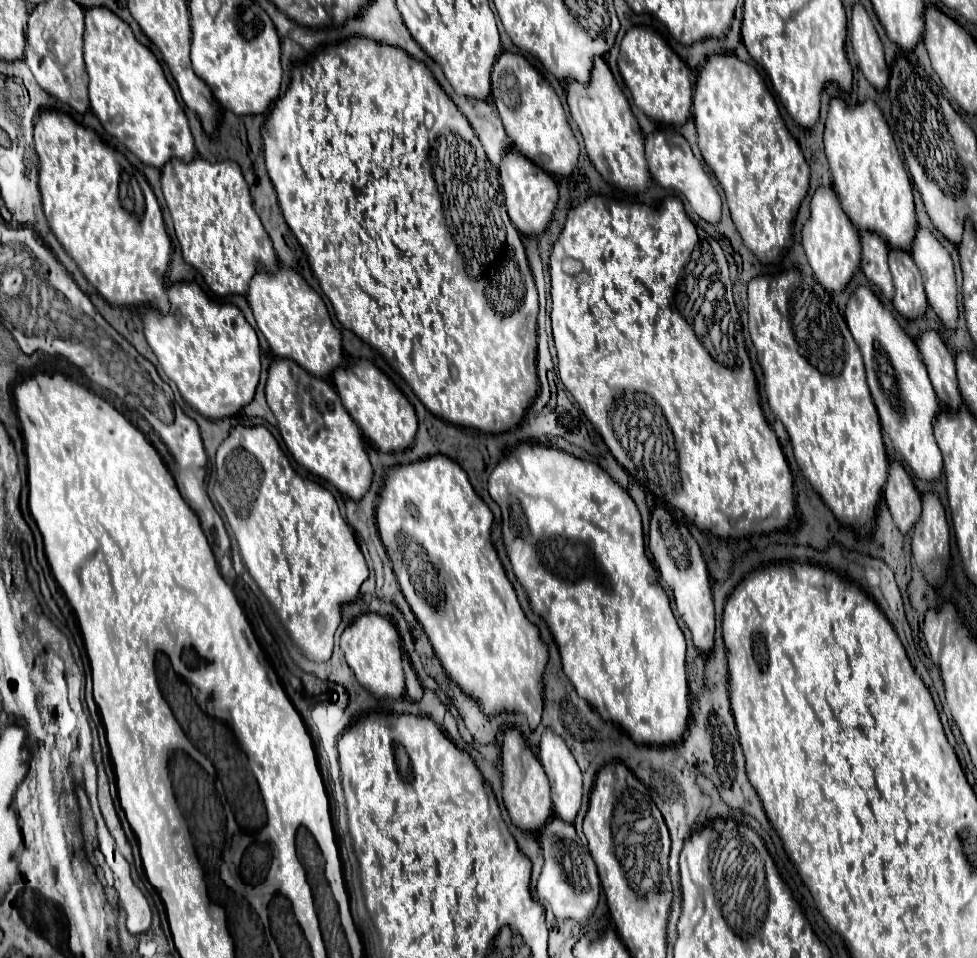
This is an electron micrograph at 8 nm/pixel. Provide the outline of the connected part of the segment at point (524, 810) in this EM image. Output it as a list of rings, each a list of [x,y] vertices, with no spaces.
[[[508,728],[502,734],[500,762],[502,762],[502,796],[504,796],[504,806],[506,806],[512,822],[524,832],[534,832],[534,830],[542,828],[542,824],[546,824],[546,820],[550,820],[550,816],[552,816],[550,782],[548,782],[548,776],[546,776],[540,760],[530,750],[528,742],[524,740],[524,736],[518,728]]]

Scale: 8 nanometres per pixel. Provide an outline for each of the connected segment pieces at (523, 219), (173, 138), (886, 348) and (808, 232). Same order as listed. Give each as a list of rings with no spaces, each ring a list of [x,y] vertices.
[[[516,150],[506,152],[498,170],[500,170],[500,186],[504,190],[506,210],[508,210],[512,224],[522,234],[542,234],[558,204],[558,188],[552,176]]]
[[[112,16],[110,22],[104,18],[100,28],[90,22],[88,32],[94,32],[86,36],[84,52],[89,77],[89,101],[104,130],[118,138],[148,166],[162,168],[162,164],[172,158],[190,162],[196,156],[196,148],[188,118],[178,104],[178,98],[170,88],[156,56],[136,40],[130,26],[120,22],[120,18],[118,22],[114,22]]]
[[[858,286],[850,296],[846,306],[846,322],[862,350],[868,386],[880,414],[882,428],[892,438],[896,452],[918,478],[938,478],[942,472],[942,452],[934,440],[932,422],[940,404],[914,340],[904,332],[894,314],[884,308],[880,298],[868,286]]]
[[[820,186],[810,202],[810,218],[802,228],[802,246],[816,280],[830,292],[840,292],[860,264],[860,236],[852,220],[840,206],[832,186]]]

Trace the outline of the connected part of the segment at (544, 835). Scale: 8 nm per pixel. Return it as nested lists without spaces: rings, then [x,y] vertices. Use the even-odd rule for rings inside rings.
[[[558,816],[552,818],[540,830],[540,844],[544,850],[544,868],[538,880],[538,896],[544,904],[548,904],[558,920],[572,918],[572,920],[586,920],[594,914],[598,900],[600,900],[600,878],[596,872],[596,864],[590,852],[582,846],[574,824],[560,820]]]

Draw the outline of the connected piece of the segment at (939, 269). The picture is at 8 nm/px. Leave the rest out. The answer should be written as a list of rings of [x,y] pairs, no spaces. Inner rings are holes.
[[[918,228],[910,254],[922,274],[928,304],[936,310],[936,314],[940,316],[940,320],[944,322],[946,328],[956,328],[956,320],[958,320],[958,298],[956,296],[958,296],[958,292],[956,292],[956,280],[954,280],[954,264],[952,264],[948,250],[938,242],[938,238],[928,228]]]

